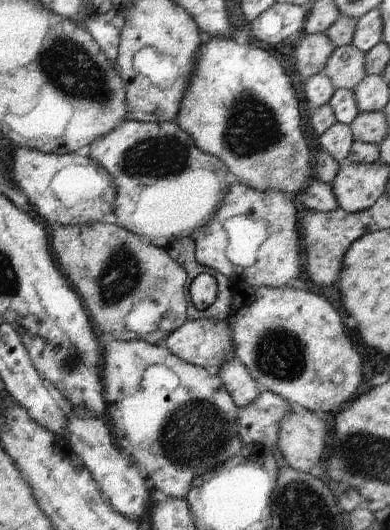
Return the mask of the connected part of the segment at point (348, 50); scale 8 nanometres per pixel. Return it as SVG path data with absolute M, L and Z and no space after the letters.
M353 45L334 49L324 66L327 75L336 89L353 90L365 78L365 55Z

